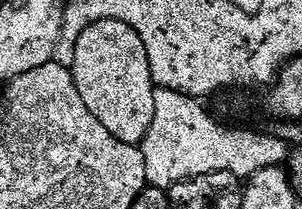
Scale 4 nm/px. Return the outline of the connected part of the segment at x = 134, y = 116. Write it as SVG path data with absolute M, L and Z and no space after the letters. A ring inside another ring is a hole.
M98 20L78 36L78 44L74 48L74 64L70 67L74 76L74 84L78 88L78 96L82 96L86 108L94 112L94 117L110 136L122 140L122 144L140 146L146 132L150 132L150 124L154 124L154 96L158 89L152 81L150 60L146 56L146 44L142 44L142 36L130 28L130 24L122 24L122 20Z

